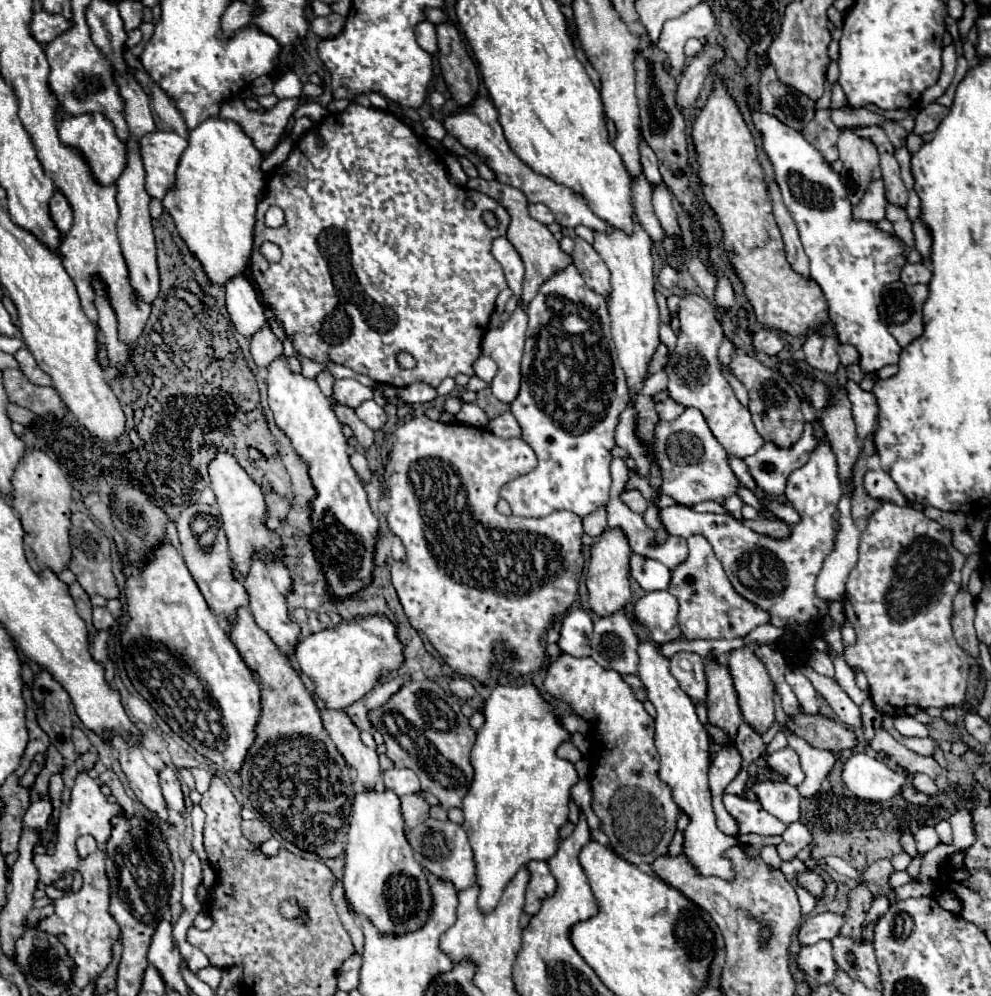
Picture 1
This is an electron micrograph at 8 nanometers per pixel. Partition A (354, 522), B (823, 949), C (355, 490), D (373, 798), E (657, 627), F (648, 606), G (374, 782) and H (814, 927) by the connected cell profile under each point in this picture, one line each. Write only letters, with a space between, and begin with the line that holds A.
A C
B
D
E F
G
H

